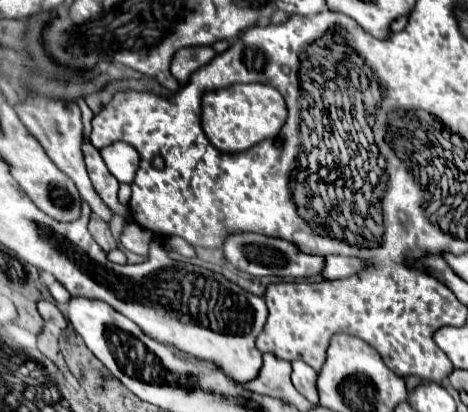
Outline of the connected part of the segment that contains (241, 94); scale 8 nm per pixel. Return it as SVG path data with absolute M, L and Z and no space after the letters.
M264 83L232 85L202 97L202 129L210 143L226 153L246 151L264 139L276 137L286 121L286 113L284 97Z

